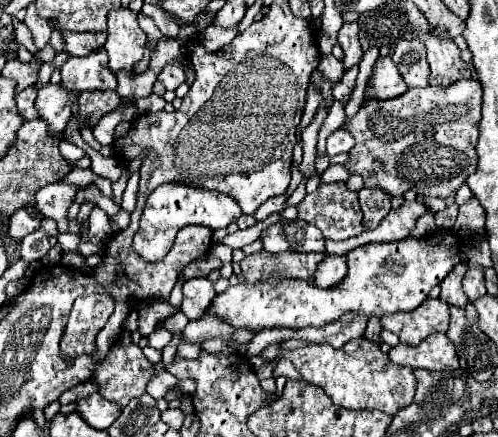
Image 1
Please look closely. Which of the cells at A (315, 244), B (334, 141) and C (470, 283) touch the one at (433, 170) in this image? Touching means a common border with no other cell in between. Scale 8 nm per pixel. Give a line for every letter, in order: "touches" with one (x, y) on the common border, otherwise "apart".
A: apart
B: touches (352, 137)
C: apart

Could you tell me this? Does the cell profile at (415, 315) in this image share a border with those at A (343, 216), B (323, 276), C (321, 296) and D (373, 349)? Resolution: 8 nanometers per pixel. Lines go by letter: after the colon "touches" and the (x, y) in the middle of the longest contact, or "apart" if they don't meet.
A: apart
B: apart
C: touches (403, 311)
D: apart

